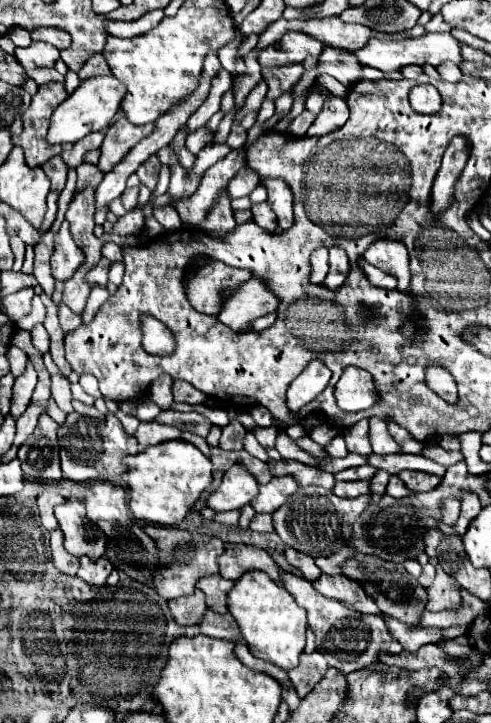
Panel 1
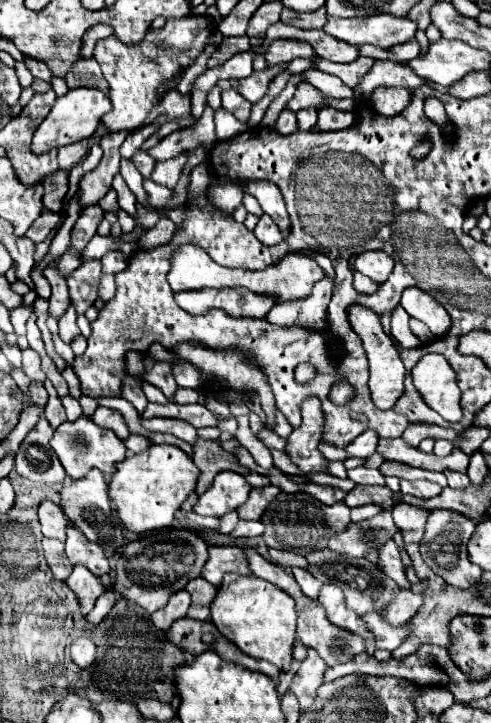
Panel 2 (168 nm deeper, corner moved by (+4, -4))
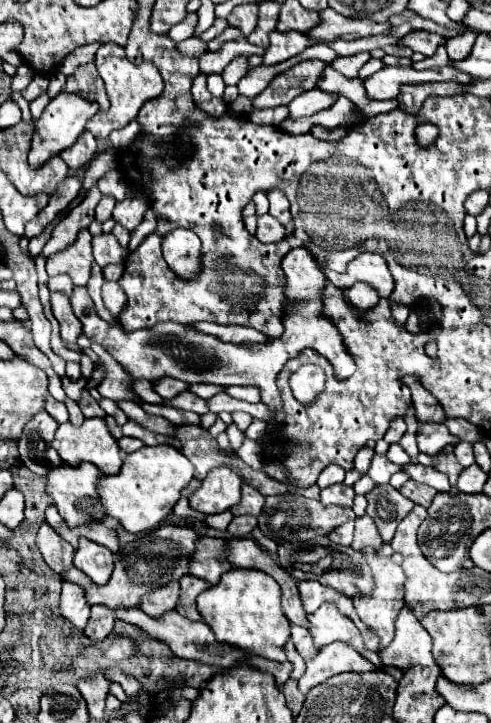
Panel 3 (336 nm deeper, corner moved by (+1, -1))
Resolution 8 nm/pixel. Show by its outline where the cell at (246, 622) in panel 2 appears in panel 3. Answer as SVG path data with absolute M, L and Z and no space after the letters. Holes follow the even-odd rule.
M237 567L227 571L217 585L209 587L205 593L201 593L197 597L197 609L203 617L203 621L213 629L217 641L235 645L235 647L245 649L253 655L267 657L267 659L273 659L273 661L287 661L283 645L291 637L291 621L285 617L283 607L281 607L281 587L267 573L251 571L251 569L237 569Z

